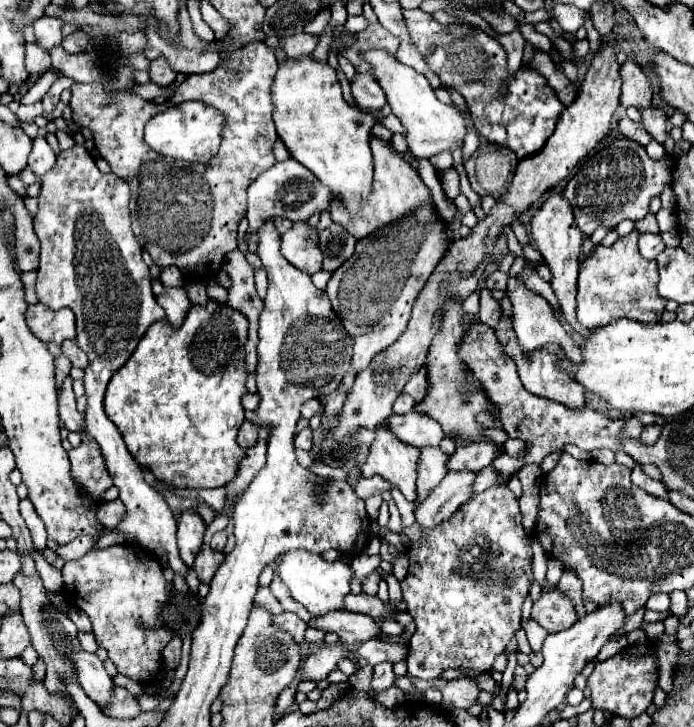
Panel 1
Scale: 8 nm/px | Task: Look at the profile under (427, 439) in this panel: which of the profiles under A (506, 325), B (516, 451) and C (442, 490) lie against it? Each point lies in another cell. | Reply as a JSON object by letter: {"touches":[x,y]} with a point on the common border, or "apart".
{"A":"apart","B":"apart","C":"apart"}

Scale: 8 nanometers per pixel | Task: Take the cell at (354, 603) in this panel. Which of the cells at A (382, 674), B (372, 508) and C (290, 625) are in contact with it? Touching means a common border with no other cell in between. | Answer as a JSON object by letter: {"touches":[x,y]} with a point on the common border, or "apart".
{"A":"apart","B":"apart","C":"apart"}

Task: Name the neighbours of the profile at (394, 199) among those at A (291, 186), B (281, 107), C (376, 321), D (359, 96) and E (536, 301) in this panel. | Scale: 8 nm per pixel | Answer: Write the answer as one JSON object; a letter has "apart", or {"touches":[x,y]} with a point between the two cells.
{"A":{"touches":[329,202]},"B":{"touches":[370,185]},"C":{"touches":[394,222]},"D":"apart","E":"apart"}

